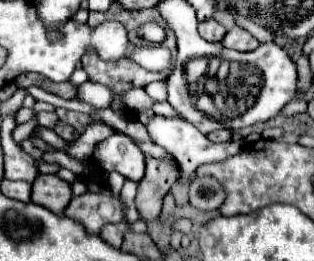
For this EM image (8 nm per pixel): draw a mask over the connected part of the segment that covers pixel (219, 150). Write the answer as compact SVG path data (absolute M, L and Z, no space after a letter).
M154 116L154 118L146 124L146 128L148 128L148 134L150 134L152 142L154 142L154 144L160 144L164 150L168 150L168 152L176 158L176 162L178 162L178 166L180 166L180 178L182 178L182 180L190 178L202 162L222 162L222 160L226 160L226 158L230 158L230 156L242 152L242 144L238 144L238 142L234 142L234 140L232 140L232 142L220 142L220 144L210 142L198 128L194 128L194 126L192 126L190 122L186 122L184 118Z

